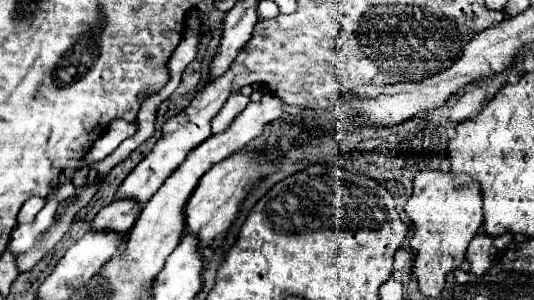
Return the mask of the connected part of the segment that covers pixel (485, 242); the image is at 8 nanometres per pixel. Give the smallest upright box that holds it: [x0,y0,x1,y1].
[467,233,499,275]

